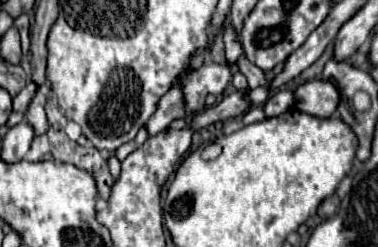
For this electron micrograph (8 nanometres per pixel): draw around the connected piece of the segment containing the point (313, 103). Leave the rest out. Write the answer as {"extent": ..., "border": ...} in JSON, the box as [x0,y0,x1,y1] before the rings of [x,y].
{"extent":[294,80,340,118],"border":[[[310,80],[296,88],[294,106],[306,114],[328,118],[336,112],[340,94],[328,80]]]}

